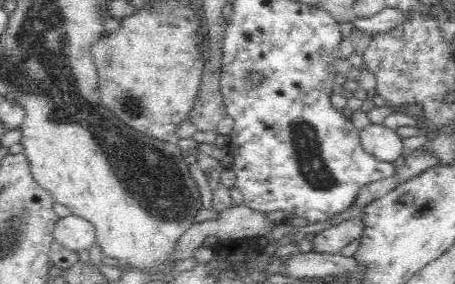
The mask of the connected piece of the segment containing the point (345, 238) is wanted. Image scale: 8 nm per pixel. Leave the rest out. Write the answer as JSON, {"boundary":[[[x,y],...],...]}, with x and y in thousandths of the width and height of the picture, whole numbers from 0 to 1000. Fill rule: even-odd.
{"boundary":[[[787,761],[756,775],[721,806],[705,810],[690,845],[695,891],[747,894],[763,863],[771,863],[780,842],[796,842],[802,789]]]}

